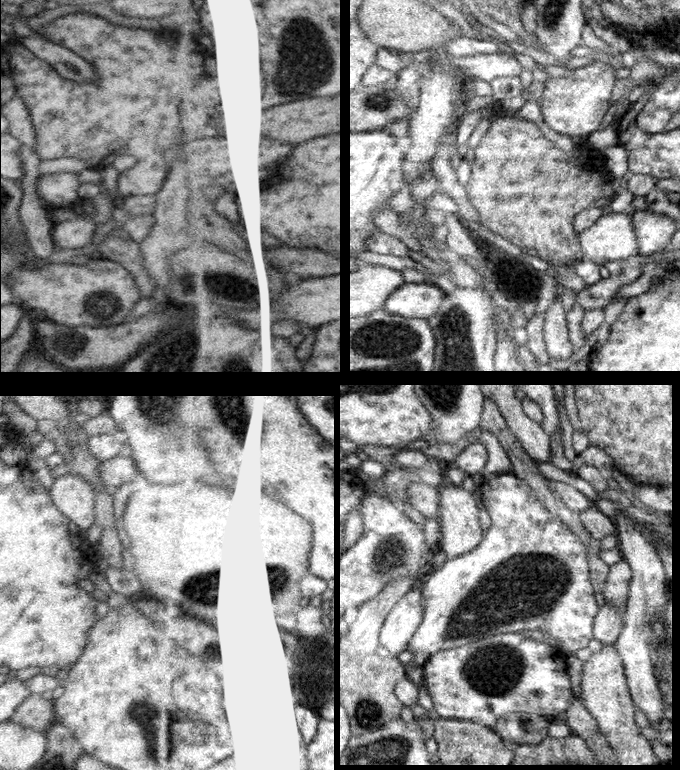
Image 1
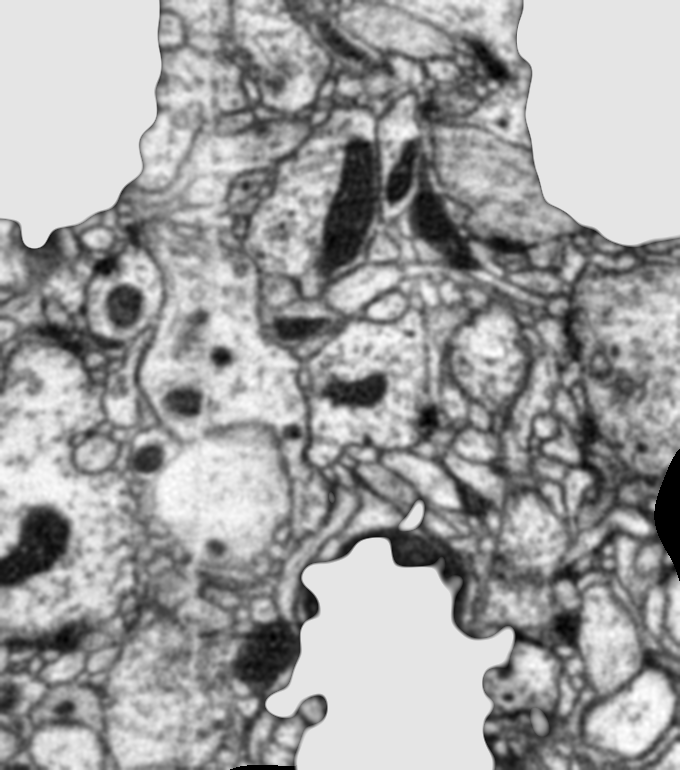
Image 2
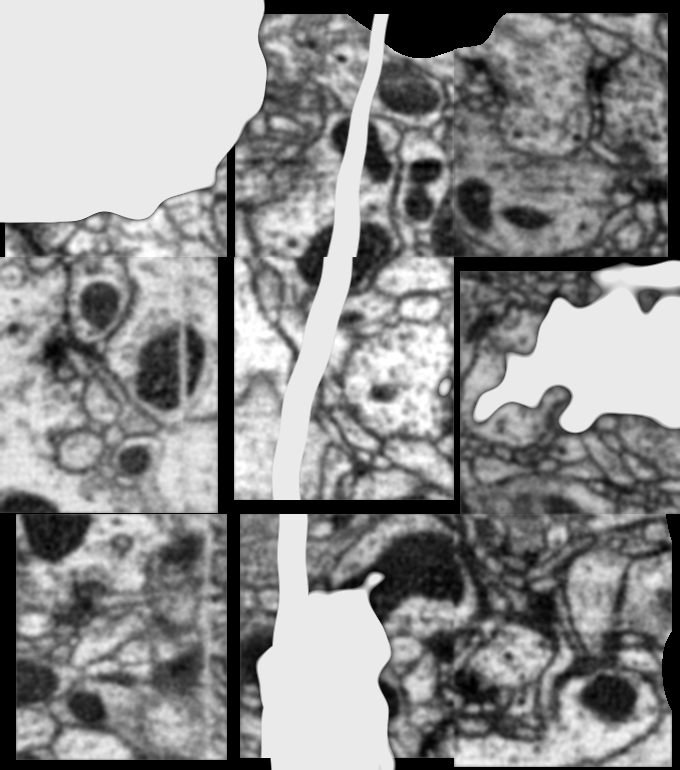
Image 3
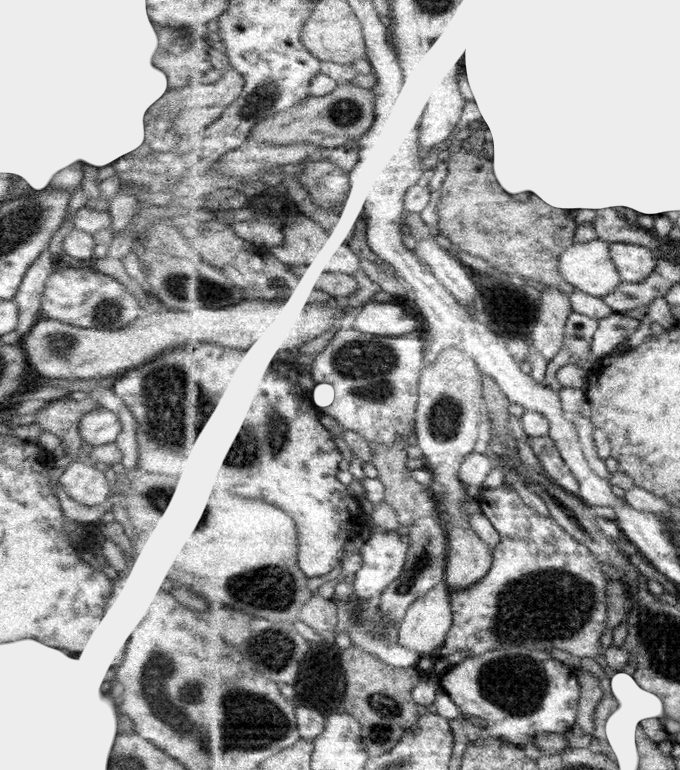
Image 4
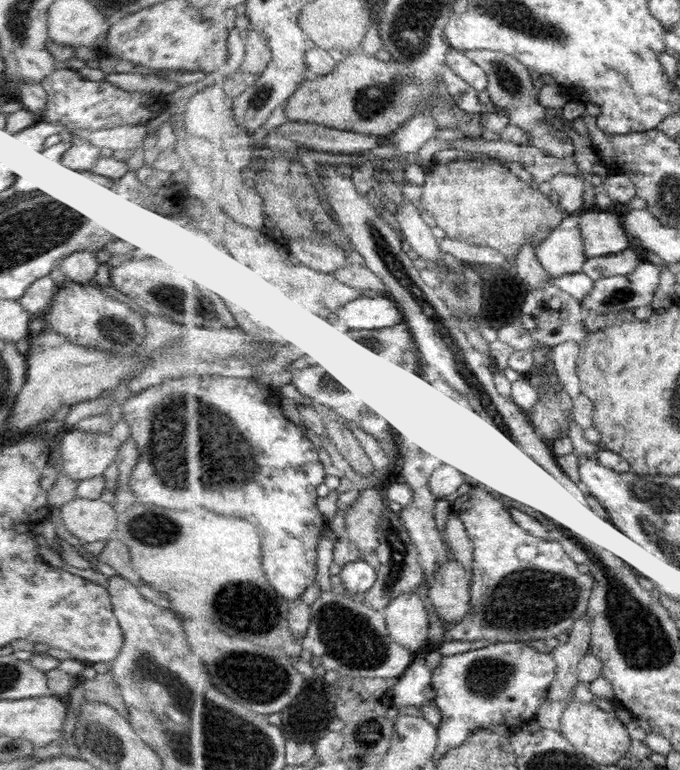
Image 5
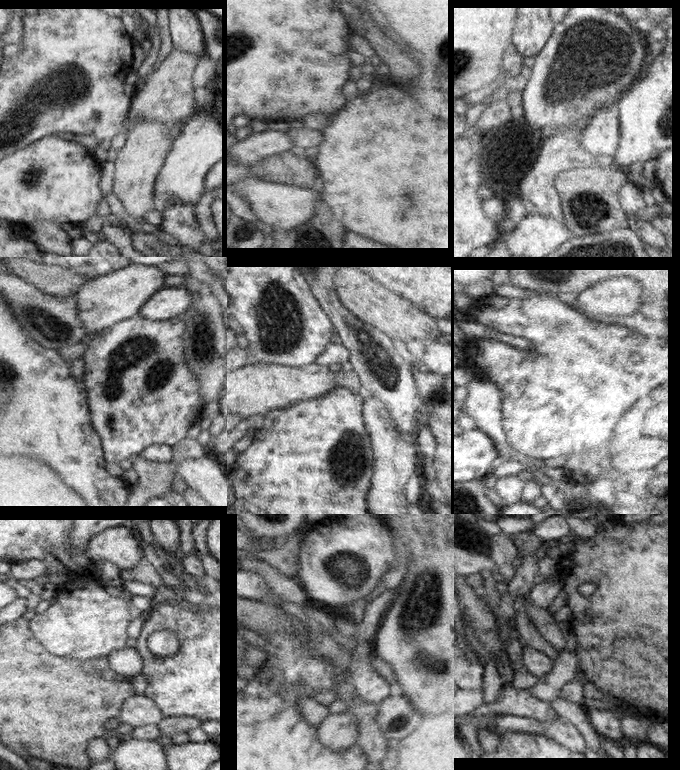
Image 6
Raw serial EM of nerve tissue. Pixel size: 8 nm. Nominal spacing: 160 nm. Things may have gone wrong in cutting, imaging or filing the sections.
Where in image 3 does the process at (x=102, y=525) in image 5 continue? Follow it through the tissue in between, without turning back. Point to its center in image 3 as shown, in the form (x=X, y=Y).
(x=81, y=450)

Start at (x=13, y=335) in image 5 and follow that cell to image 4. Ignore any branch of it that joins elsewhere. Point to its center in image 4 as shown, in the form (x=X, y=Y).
(x=1, y=317)

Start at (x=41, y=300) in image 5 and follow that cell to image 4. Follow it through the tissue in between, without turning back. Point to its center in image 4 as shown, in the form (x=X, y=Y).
(x=27, y=298)

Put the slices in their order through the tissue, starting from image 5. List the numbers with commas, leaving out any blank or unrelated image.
5, 4, 1, 6, 2, 3

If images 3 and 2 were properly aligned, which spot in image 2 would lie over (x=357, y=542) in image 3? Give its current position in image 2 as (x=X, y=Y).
(x=325, y=545)

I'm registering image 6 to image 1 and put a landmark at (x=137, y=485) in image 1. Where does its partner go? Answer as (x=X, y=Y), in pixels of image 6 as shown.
(x=408, y=729)

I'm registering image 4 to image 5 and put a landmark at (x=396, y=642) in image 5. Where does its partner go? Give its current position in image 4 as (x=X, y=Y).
(x=418, y=633)

